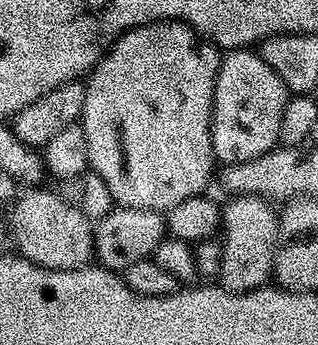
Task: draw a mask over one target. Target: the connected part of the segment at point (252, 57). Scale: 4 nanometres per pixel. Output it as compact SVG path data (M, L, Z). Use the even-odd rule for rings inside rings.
M251 49L234 50L225 53L220 60L220 67L216 73L214 96L212 97L212 156L217 163L245 162L254 160L254 156L262 156L266 152L275 150L280 137L278 124L282 124L282 108L289 100L288 89L282 80L260 59L259 53Z

